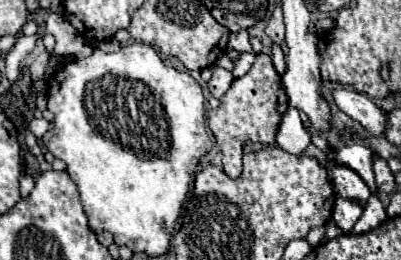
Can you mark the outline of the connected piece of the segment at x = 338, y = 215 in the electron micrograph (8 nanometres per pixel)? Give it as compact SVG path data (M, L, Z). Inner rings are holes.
M336 199L332 219L336 221L338 227L342 227L344 231L350 231L350 229L354 227L354 223L360 219L362 211L364 211L362 205L358 205L358 203L354 203L354 201L348 201L348 199Z

